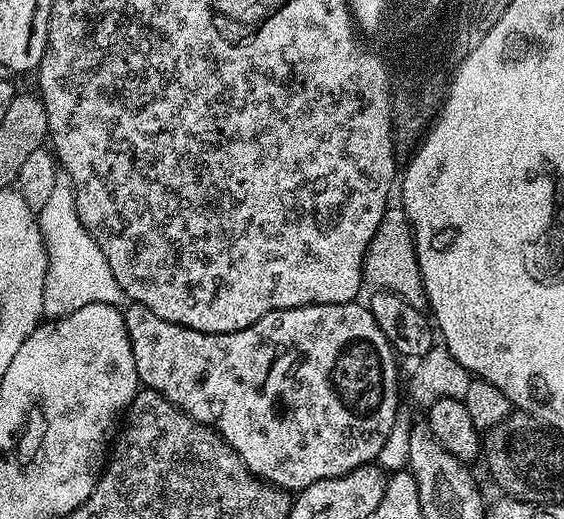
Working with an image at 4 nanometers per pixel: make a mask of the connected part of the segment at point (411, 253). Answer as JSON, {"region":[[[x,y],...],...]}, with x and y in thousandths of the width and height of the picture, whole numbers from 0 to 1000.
{"region":[[[691,395],[683,407],[679,424],[672,424],[672,439],[665,439],[665,455],[658,455],[658,470],[651,470],[651,486],[644,501],[644,536],[652,549],[656,543],[656,553],[700,563],[715,570],[722,586],[745,597],[755,595],[757,576],[750,555],[750,532],[743,524],[732,435],[709,395]]]}

